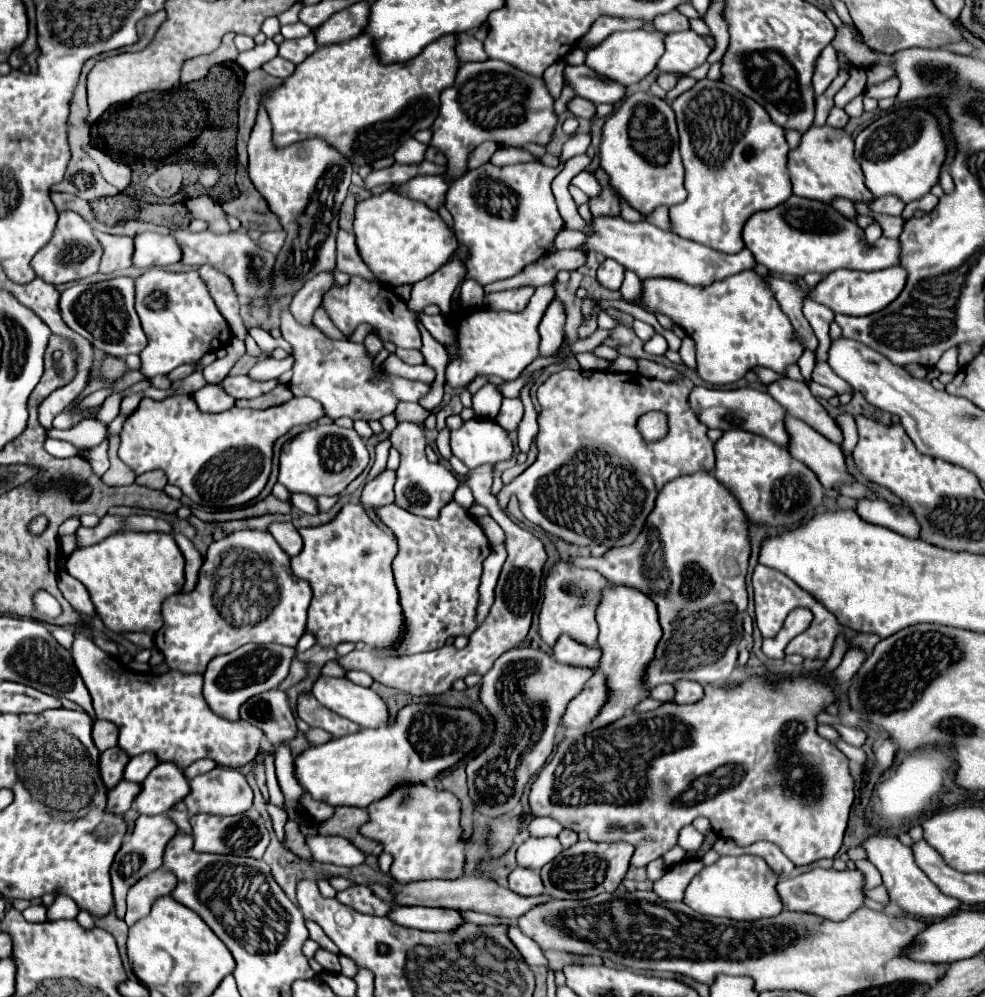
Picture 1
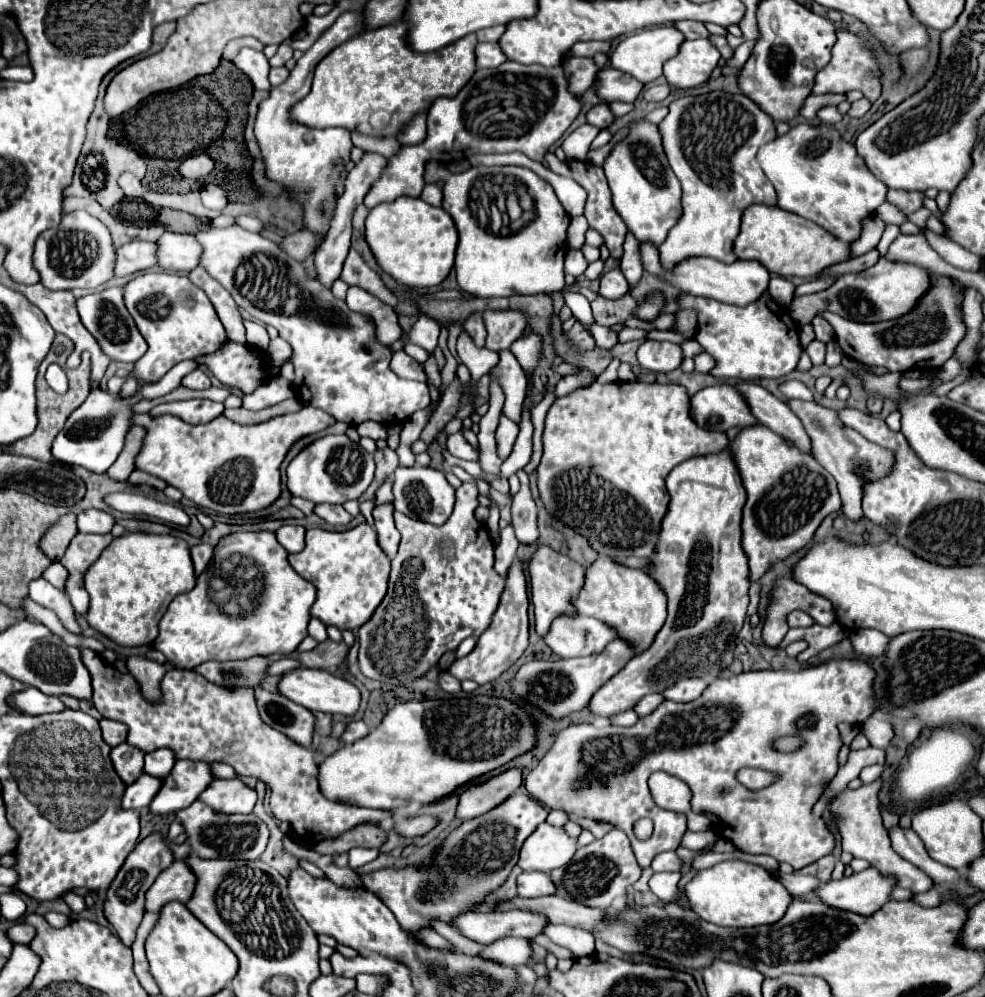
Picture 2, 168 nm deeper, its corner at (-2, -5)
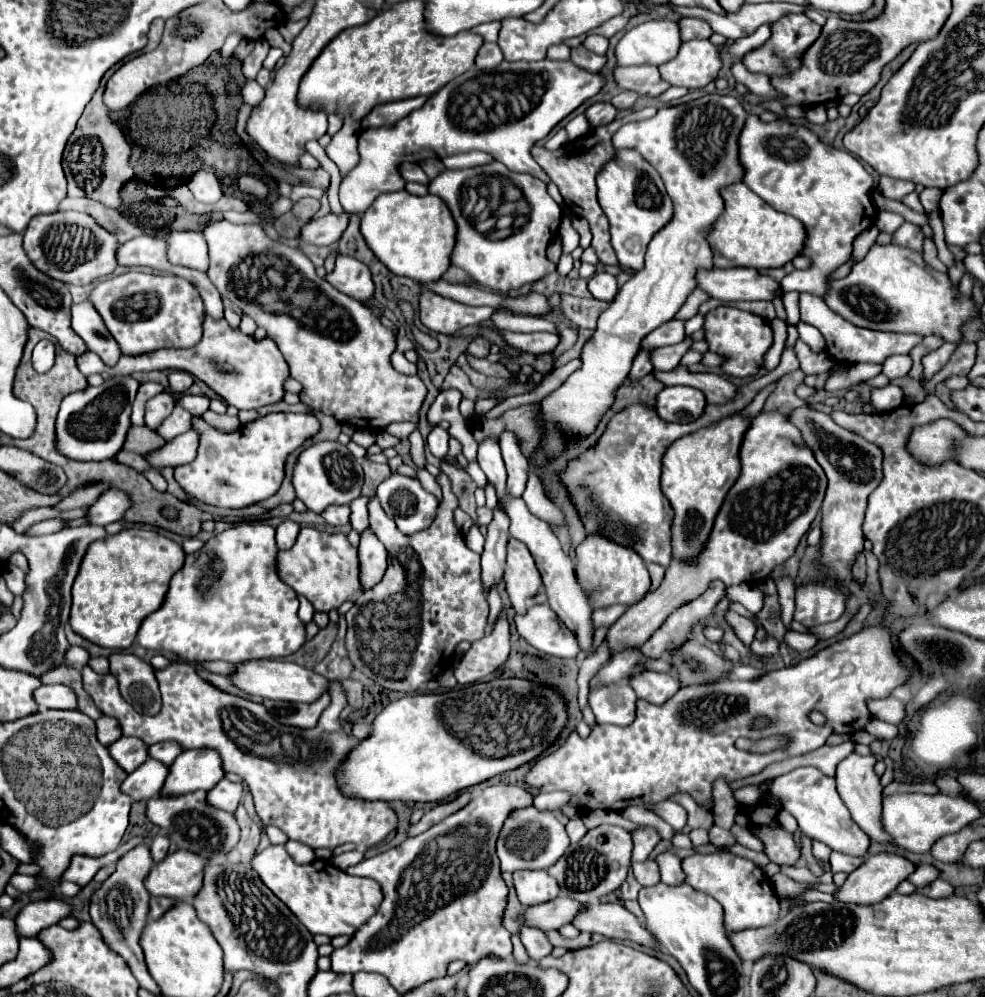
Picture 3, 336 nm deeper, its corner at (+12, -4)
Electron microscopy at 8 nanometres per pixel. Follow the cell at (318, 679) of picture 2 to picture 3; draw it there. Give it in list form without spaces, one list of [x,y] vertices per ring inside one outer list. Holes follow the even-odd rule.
[[[246,660],[230,678],[232,684],[246,694],[284,702],[312,702],[320,692],[324,692],[324,688],[328,688],[328,680],[324,676],[288,660]]]

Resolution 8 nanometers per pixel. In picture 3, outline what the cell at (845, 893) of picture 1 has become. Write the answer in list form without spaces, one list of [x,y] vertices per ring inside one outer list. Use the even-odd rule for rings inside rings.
[[[868,854],[866,862],[848,876],[844,886],[834,896],[840,902],[874,904],[890,896],[914,870],[916,866],[900,854]]]

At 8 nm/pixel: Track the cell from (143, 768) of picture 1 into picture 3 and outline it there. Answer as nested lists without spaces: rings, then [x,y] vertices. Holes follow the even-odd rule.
[[[174,740],[158,742],[158,744],[150,746],[150,750],[148,750],[150,758],[156,758],[156,760],[160,760],[160,762],[168,764],[168,766],[176,760],[176,756],[178,756],[180,752],[182,752],[182,746],[180,746],[178,742],[174,742]]]

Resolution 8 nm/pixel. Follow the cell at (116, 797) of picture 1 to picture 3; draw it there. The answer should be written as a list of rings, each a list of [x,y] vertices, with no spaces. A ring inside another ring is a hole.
[[[148,758],[132,774],[128,774],[122,784],[122,792],[128,794],[132,800],[148,800],[152,796],[158,796],[168,776],[168,770],[170,768],[160,760]]]

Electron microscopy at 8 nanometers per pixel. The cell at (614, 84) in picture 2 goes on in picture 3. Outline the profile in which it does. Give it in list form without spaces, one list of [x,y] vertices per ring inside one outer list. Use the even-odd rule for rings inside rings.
[[[642,64],[642,66],[620,66],[614,72],[616,82],[624,90],[634,90],[640,96],[660,96],[670,88],[666,80],[662,80],[658,66],[652,64]]]

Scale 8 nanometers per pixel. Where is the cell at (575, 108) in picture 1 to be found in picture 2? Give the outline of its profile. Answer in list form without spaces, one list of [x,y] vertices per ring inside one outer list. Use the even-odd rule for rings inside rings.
[[[598,103],[586,113],[586,123],[596,125],[600,129],[606,129],[612,121],[614,121],[614,115],[612,115],[612,111],[610,111],[610,107],[606,103]]]

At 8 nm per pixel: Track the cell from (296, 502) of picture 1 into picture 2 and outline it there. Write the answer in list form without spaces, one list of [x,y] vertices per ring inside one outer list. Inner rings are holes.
[[[316,505],[314,513],[330,525],[346,525],[352,517],[342,509],[342,505]]]

